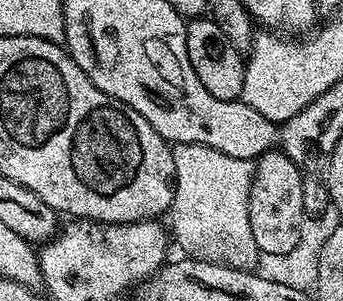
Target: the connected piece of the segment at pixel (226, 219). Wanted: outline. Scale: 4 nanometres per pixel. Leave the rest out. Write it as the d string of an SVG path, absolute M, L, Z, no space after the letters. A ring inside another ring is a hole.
M175 144L172 151L174 203L168 213L168 224L176 244L191 260L253 269L260 253L248 222L250 183L254 180L251 161L228 158L228 154L220 154L220 150L199 144Z

